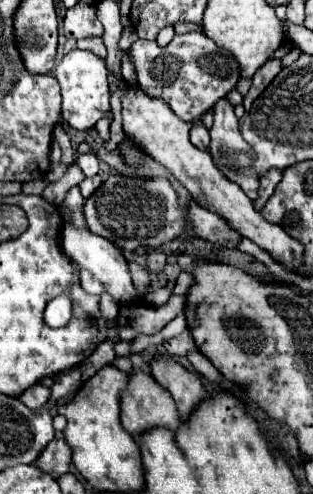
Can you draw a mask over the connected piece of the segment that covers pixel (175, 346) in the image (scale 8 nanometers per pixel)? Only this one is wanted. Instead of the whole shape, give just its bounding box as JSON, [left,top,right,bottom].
[162,331,194,357]

